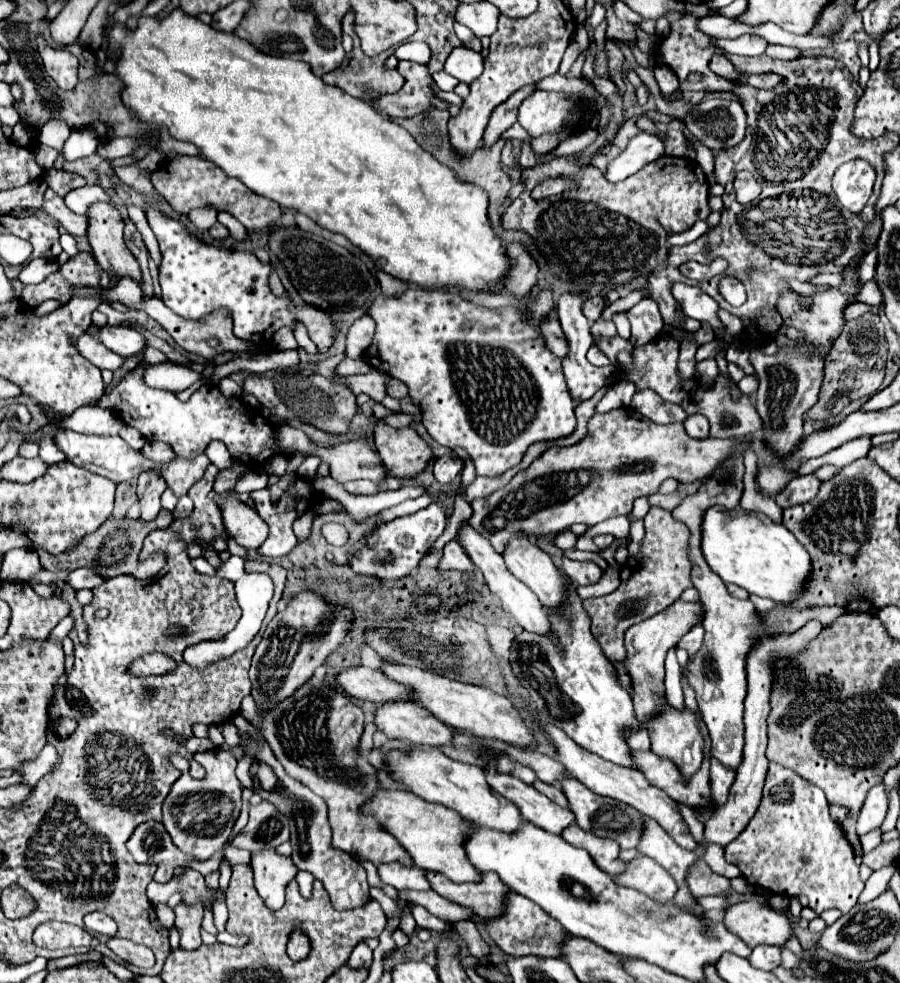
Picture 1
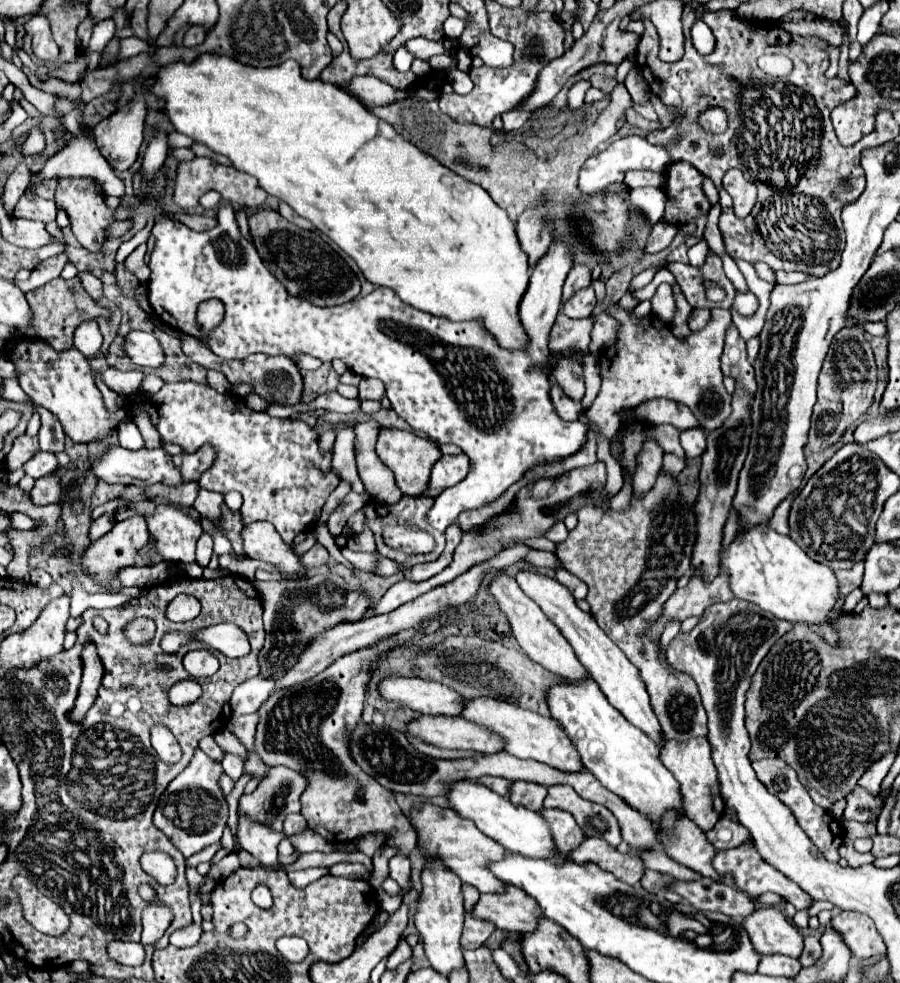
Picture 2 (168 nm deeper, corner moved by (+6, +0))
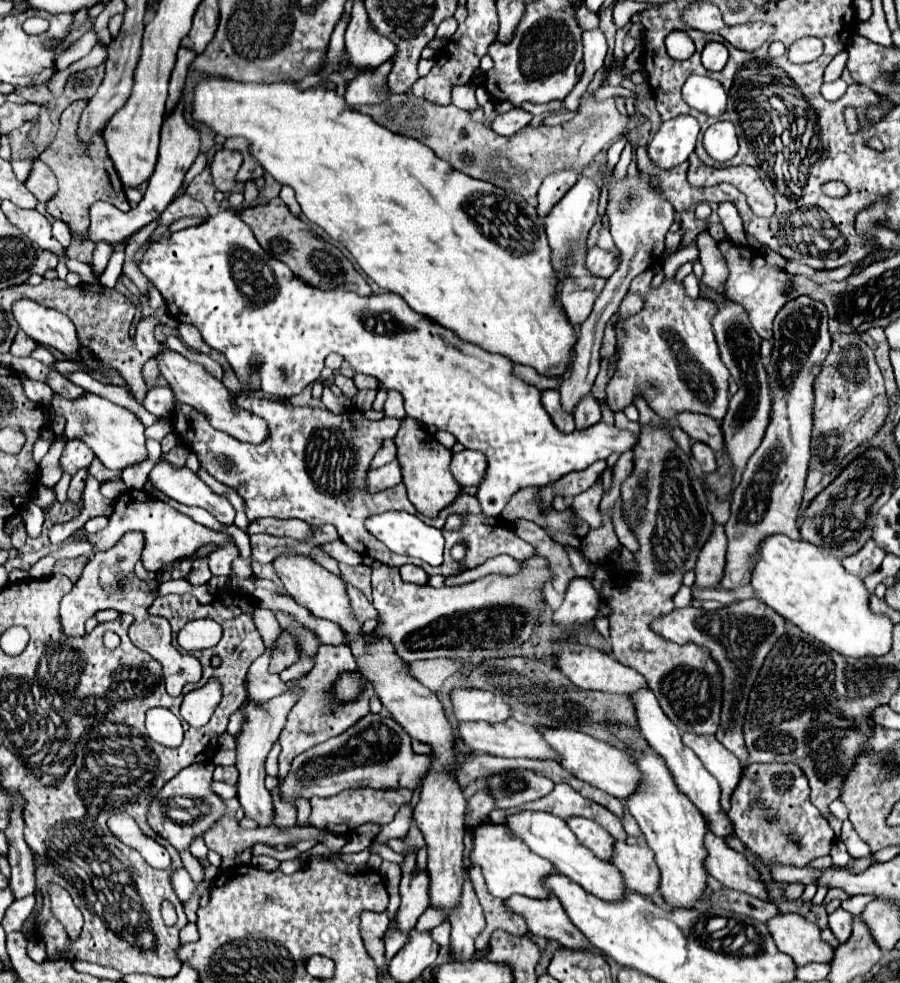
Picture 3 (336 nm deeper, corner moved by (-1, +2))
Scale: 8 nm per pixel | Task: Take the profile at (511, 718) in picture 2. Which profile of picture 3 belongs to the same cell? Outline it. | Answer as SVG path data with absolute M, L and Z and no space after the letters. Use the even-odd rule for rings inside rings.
M540 728L542 736L546 738L546 742L550 742L550 746L554 750L558 750L558 754L562 756L562 766L574 774L576 778L580 778L582 782L592 784L594 788L604 790L606 794L618 798L618 800L626 800L634 794L634 790L638 788L638 782L642 780L642 774L638 772L638 766L634 766L634 758L628 752L622 752L606 742L600 742L588 734L582 734L578 730L570 730L570 728Z

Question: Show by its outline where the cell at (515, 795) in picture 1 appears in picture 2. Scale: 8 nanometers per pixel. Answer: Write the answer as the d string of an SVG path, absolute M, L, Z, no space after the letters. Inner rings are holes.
M543 808L539 814L549 824L553 842L559 848L559 852L569 854L569 850L575 848L575 844L579 844L579 840L585 838L581 828L577 826L575 818L569 812L557 810L557 808Z

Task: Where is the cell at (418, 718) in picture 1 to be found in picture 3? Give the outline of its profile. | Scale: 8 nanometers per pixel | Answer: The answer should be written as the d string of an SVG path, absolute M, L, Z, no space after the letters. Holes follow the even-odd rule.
M508 718L506 722L498 722L498 724L462 722L460 724L460 738L476 754L492 754L492 756L502 756L502 758L536 758L536 760L556 760L556 762L562 760L558 756L558 752L552 750L550 744L542 738L542 732L536 726L522 724L514 718Z

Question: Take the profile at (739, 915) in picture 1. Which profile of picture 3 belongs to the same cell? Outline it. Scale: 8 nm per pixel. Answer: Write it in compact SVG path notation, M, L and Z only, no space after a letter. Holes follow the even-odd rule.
M780 914L768 922L768 930L780 950L786 950L796 962L804 966L808 962L832 962L834 948L820 938L818 924L802 918L800 914Z

